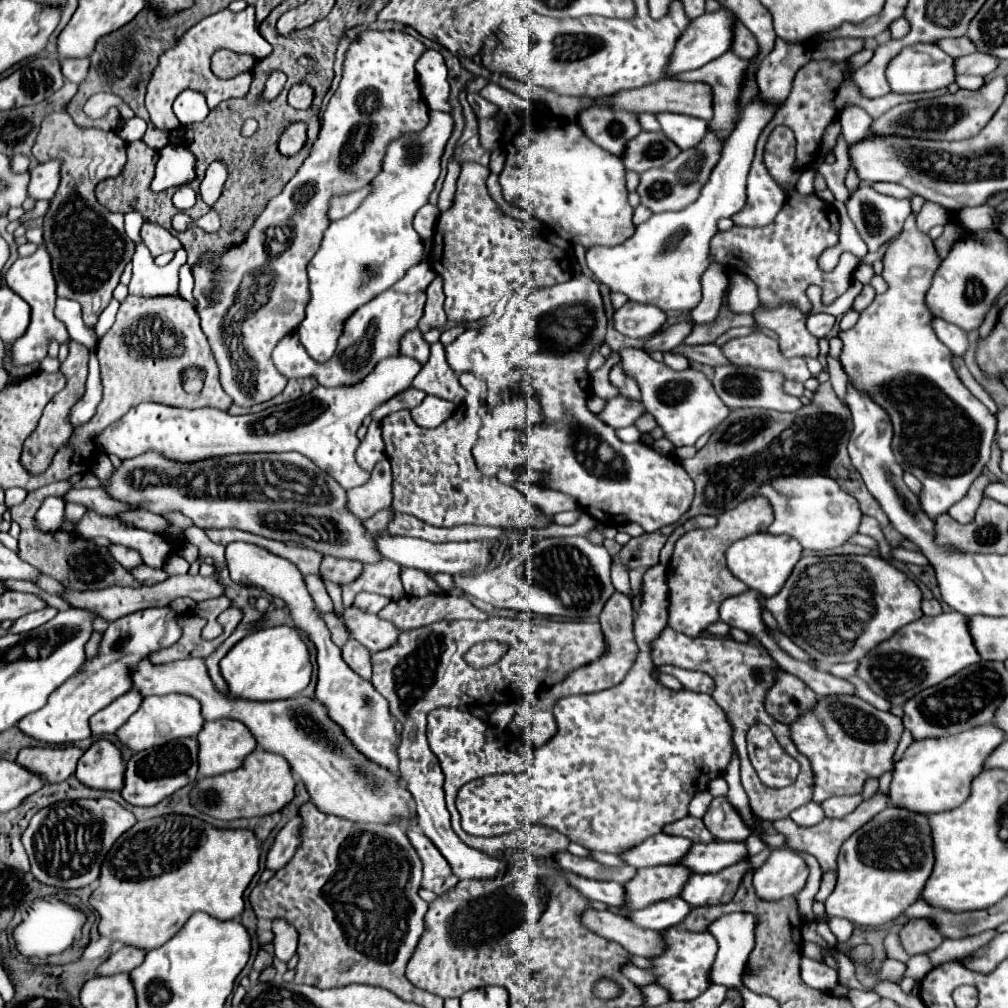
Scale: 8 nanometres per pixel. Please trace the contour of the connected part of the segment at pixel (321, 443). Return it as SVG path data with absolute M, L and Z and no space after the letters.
M395 355L387 357L381 363L375 365L375 369L363 379L363 383L355 385L341 385L341 387L315 387L309 395L303 395L295 401L269 407L265 411L253 413L253 415L241 415L233 417L225 411L219 409L179 409L179 407L163 407L159 403L143 403L133 407L127 415L123 415L119 421L109 425L99 437L97 437L97 447L107 453L107 455L117 455L121 461L131 459L135 455L141 455L143 451L155 449L161 451L163 455L171 459L183 459L183 461L195 461L195 459L207 459L207 457L219 457L219 455L229 455L229 453L285 453L285 451L297 451L309 461L313 461L321 471L329 473L345 491L351 487L365 485L369 481L369 473L363 471L355 463L355 451L361 441L358 439L357 429L361 427L363 419L371 413L371 409L379 407L379 403L385 403L387 399L395 397L399 391L405 391L411 387L411 379L419 373L421 363L405 357L405 355Z

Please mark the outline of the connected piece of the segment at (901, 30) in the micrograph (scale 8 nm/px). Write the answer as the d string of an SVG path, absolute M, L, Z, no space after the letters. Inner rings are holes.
M903 17L895 19L895 21L891 23L889 31L891 31L891 39L901 39L901 37L905 37L905 35L909 33L909 27L907 27L907 21L905 21Z

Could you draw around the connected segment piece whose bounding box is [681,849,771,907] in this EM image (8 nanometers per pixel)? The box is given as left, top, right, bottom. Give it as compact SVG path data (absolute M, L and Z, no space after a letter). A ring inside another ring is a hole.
M763 849L761 853L751 855L717 873L707 873L707 875L695 873L689 877L685 889L681 891L681 897L687 903L691 903L691 907L729 903L733 899L733 895L737 893L737 889L743 881L743 875L761 867L763 861L769 857L769 853L771 853L769 849Z

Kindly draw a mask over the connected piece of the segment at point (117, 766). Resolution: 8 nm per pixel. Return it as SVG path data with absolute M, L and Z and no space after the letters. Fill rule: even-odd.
M107 739L95 741L79 759L75 775L87 787L121 791L123 789L123 777L125 777L125 765L123 765L121 749Z

